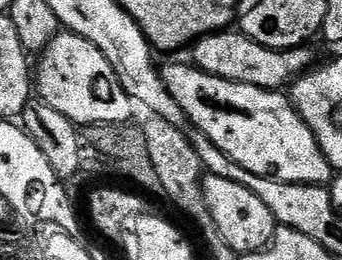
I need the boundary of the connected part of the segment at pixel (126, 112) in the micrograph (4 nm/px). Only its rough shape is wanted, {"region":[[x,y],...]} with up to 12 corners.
{"region":[[69,30],[36,64],[36,92],[79,126],[133,121],[114,63]]}

